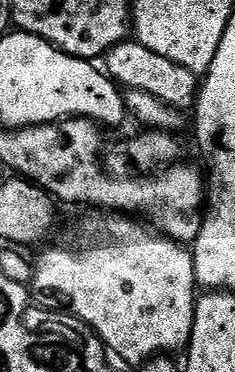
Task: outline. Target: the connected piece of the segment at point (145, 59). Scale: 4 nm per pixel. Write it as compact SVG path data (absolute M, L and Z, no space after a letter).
M135 40L118 43L103 55L102 66L108 77L124 90L150 92L150 96L158 96L158 100L185 112L195 107L196 97L200 95L201 79L190 72L190 68L182 68L182 64L166 60L166 56L158 56L158 52L150 52L150 48Z

